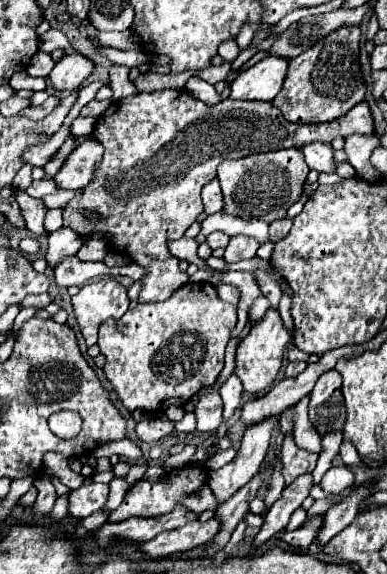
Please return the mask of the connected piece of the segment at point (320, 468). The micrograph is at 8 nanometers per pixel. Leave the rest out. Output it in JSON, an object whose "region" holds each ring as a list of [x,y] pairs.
{"region":[[[329,431],[325,433],[325,437],[321,437],[321,445],[323,445],[323,453],[319,453],[319,461],[317,461],[317,467],[313,469],[313,481],[319,483],[321,477],[325,475],[325,471],[331,467],[331,461],[335,459],[335,455],[339,453],[339,447],[341,447],[341,431]]]}

